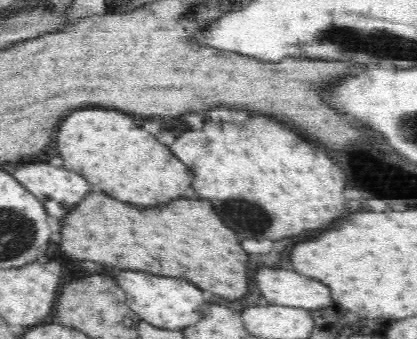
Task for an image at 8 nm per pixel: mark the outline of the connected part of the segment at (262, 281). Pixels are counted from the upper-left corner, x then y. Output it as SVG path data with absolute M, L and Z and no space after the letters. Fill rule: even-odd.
M262 267L254 279L258 289L262 291L262 297L268 301L267 304L306 310L332 305L332 293L328 293L328 287L304 275L281 268Z

